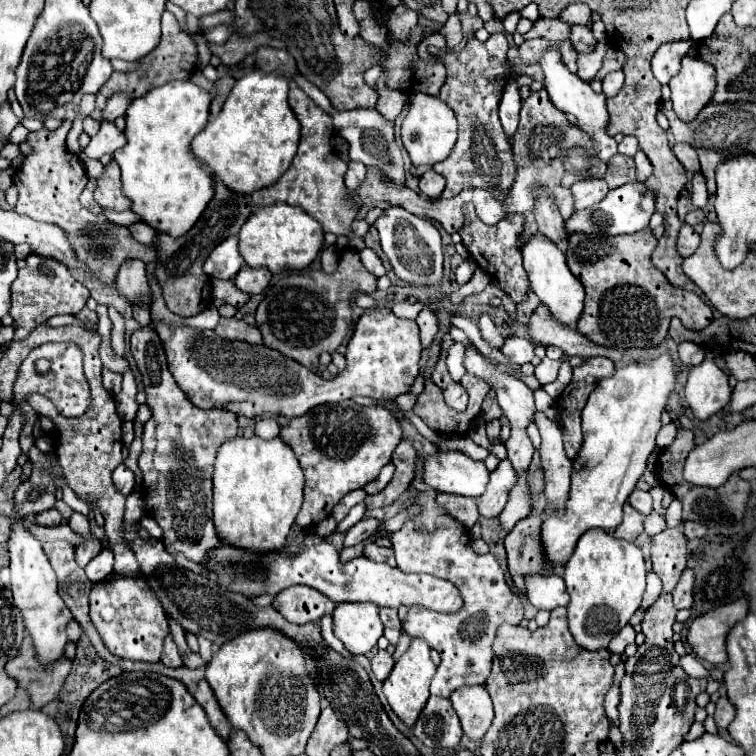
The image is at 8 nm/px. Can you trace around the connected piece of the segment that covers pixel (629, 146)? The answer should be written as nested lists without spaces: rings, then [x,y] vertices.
[[[626,135],[626,137],[622,139],[622,143],[618,145],[618,153],[620,153],[620,155],[634,157],[636,151],[638,151],[638,141],[636,141],[636,137],[632,137],[632,135]]]

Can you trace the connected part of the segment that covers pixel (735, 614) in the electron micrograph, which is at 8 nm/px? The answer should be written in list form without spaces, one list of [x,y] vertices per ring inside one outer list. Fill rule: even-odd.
[[[742,597],[728,605],[710,609],[704,615],[698,615],[688,627],[686,635],[688,645],[700,659],[712,665],[726,663],[728,661],[726,635],[738,621],[744,619],[746,613],[748,613],[748,599]]]

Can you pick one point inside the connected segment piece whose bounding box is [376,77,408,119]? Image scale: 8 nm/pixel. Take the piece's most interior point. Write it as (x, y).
(390, 103)

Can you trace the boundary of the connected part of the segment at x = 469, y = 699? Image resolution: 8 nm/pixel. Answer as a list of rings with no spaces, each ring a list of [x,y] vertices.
[[[472,685],[472,687],[460,687],[450,697],[454,711],[460,717],[464,735],[468,735],[474,741],[480,741],[484,733],[488,731],[494,711],[492,701],[484,685]]]

